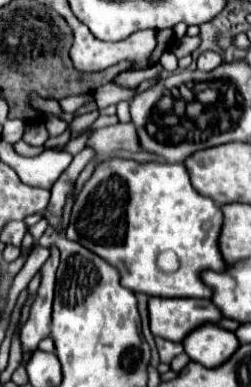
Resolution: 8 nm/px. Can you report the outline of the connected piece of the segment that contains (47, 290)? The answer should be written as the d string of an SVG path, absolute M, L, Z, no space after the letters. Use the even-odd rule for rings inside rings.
M50 247L50 257L42 265L42 285L38 289L38 297L30 309L30 317L20 331L22 353L34 353L42 339L50 337L50 321L52 321L52 301L54 301L54 279L60 263L60 251Z

